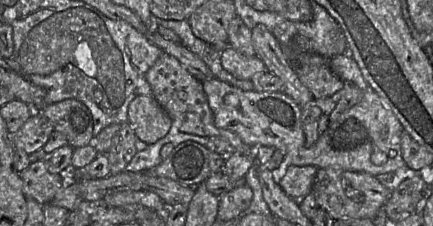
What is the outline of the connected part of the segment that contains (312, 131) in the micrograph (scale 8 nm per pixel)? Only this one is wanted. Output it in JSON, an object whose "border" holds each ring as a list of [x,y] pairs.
{"border":[[[331,97],[314,98],[302,108],[302,128],[307,147],[312,146],[325,131],[336,104],[337,102],[333,101]]]}

